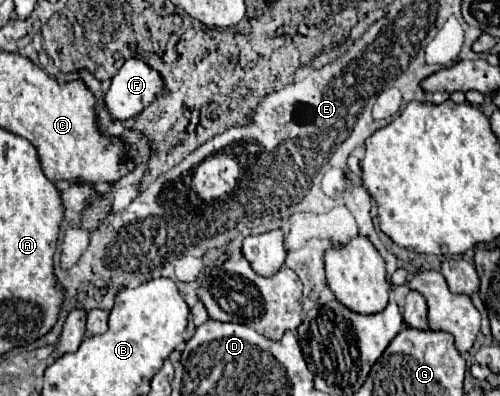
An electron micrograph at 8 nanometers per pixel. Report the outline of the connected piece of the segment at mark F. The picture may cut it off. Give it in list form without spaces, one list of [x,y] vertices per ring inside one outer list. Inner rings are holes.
[[[128,59],[106,91],[106,105],[114,119],[132,119],[164,89],[164,79],[142,59]]]

